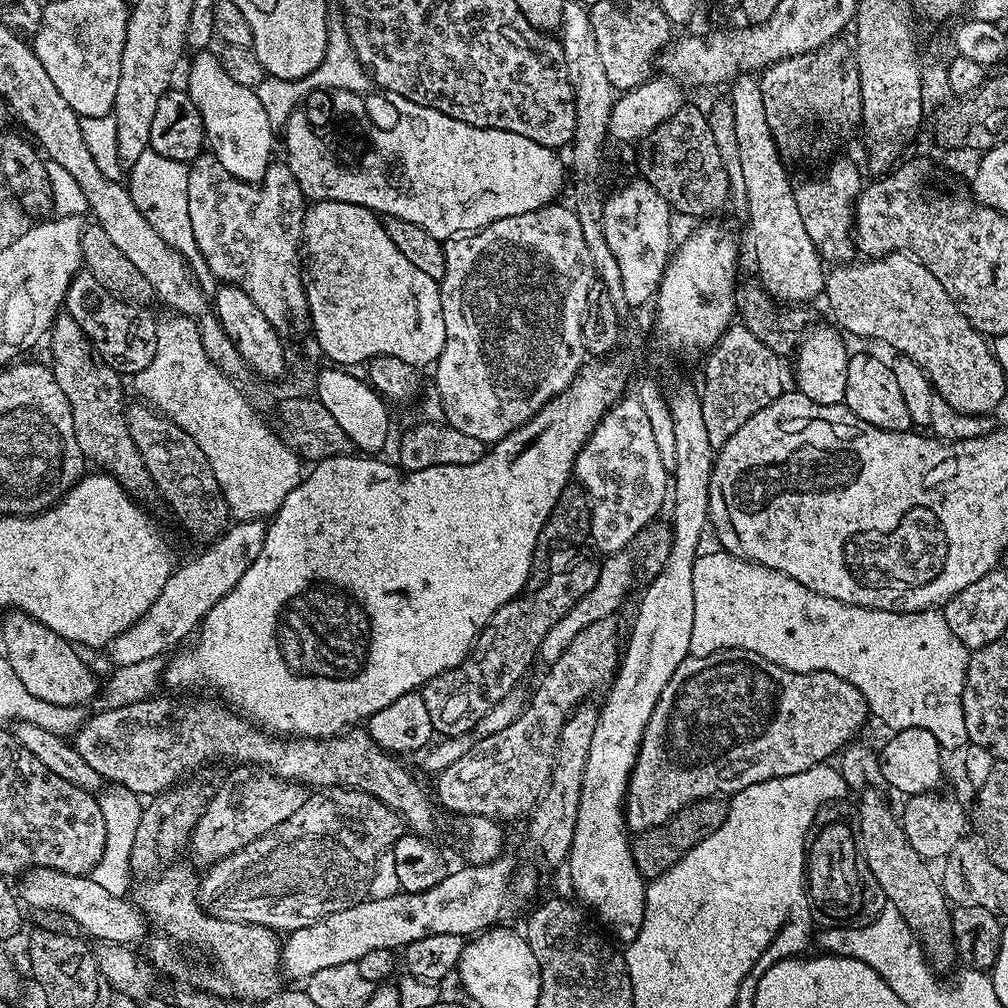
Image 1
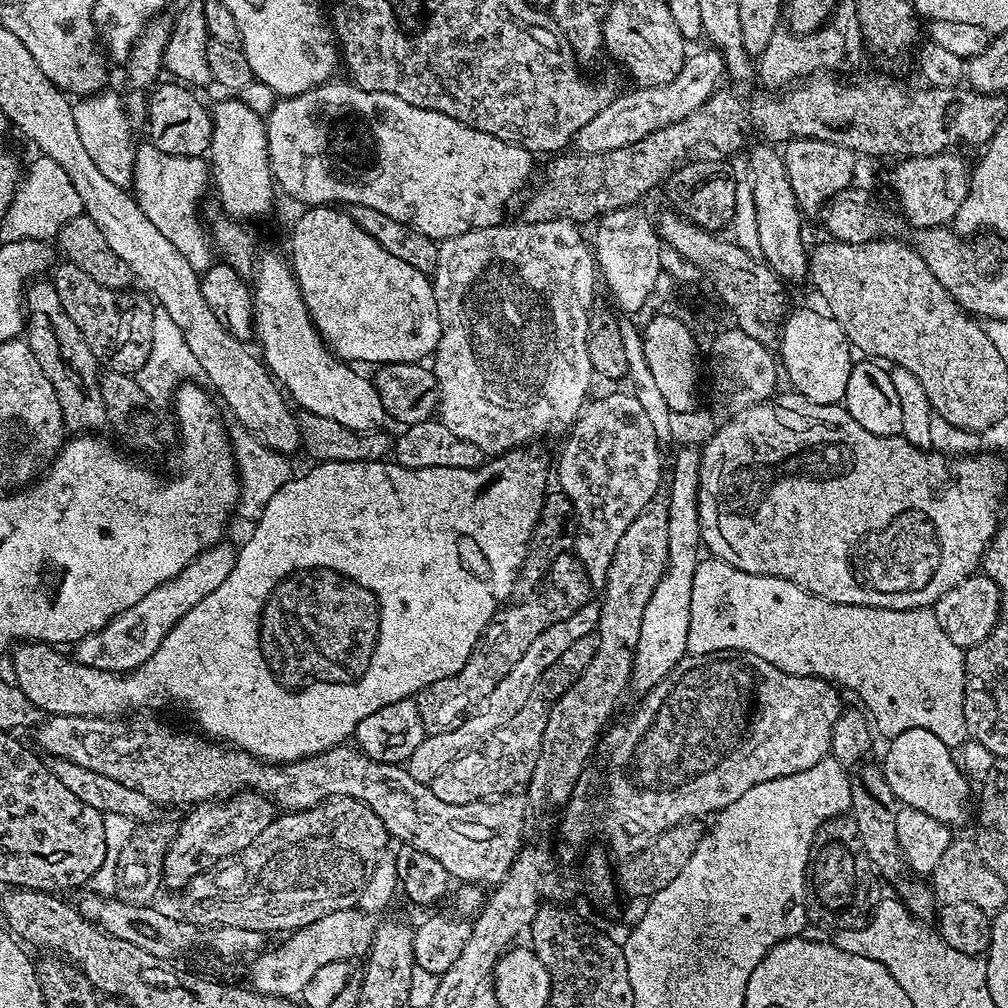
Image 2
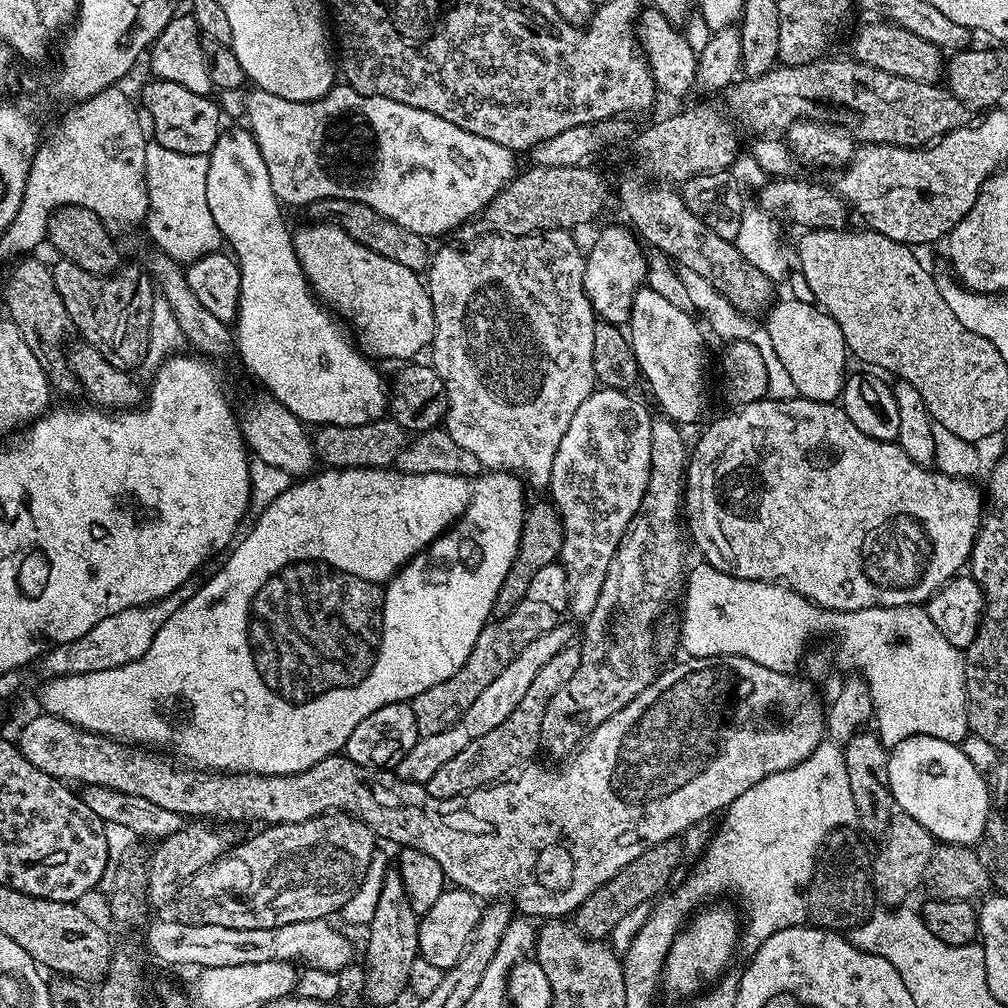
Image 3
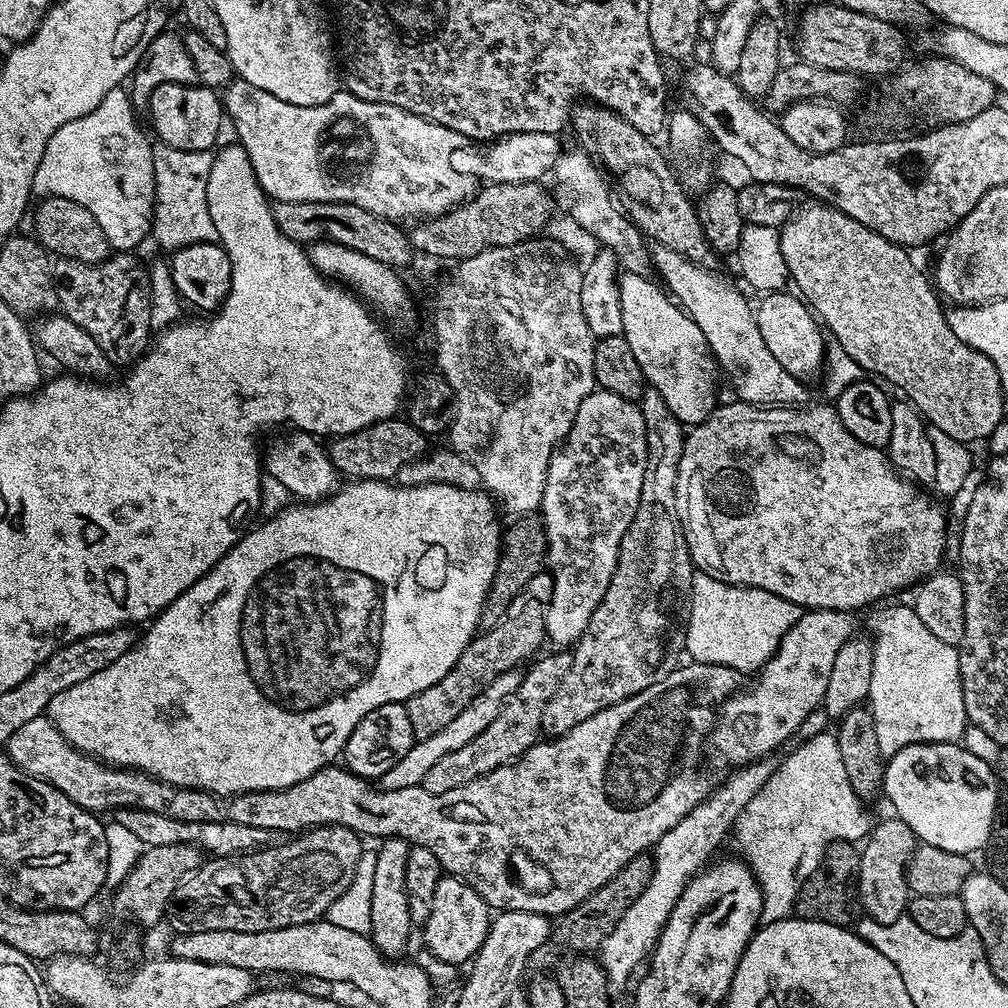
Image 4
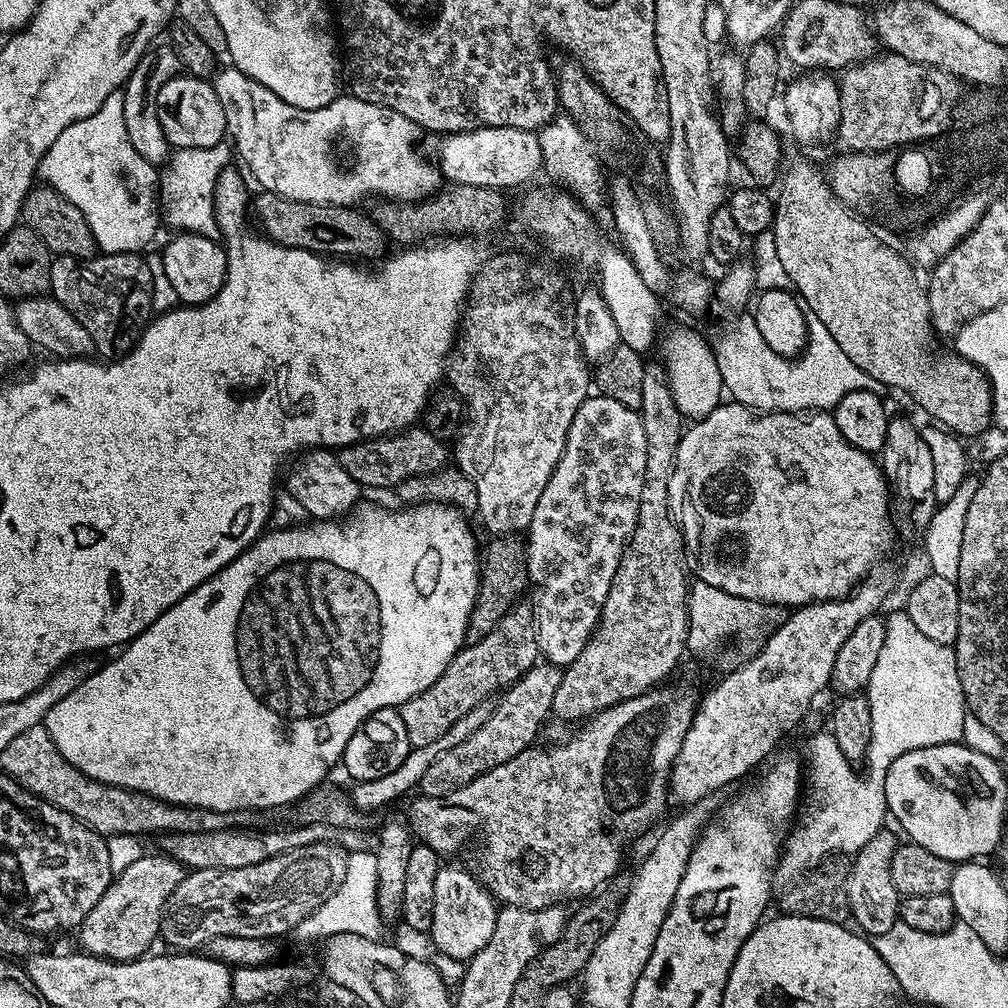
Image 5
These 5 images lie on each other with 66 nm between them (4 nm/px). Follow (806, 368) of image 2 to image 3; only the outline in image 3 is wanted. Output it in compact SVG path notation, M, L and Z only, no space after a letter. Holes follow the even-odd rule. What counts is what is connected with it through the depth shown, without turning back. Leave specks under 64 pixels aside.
M788 298L775 301L767 309L768 316L764 327L779 362L794 383L797 395L808 401L833 403L841 397L846 379L844 370L848 351L845 339L831 315L811 301L805 300Z

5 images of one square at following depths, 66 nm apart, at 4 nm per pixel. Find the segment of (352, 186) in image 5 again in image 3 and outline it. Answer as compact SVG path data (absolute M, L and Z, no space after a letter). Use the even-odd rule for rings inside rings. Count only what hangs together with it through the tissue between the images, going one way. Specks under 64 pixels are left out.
M334 86L322 98L299 104L298 102L290 102L286 98L278 98L269 92L252 90L252 93L248 96L248 121L246 121L246 127L254 138L254 142L262 156L262 162L266 164L266 170L270 172L270 186L274 186L274 194L276 195L277 200L280 201L281 205L288 206L288 204L300 203L303 205L305 202L311 200L336 198L336 194L342 194L337 188L332 188L332 182L324 178L324 174L318 170L318 166L316 166L316 162L314 162L314 152L312 152L312 126L316 124L314 120L318 120L318 118L322 118L322 116L326 116L326 114L334 114L334 112L346 110L346 108L348 108L348 102L354 104L354 106L350 106L350 108L356 108L358 112L366 112L366 114L370 116L370 122L368 122L368 124L370 124L370 128L372 128L372 130L376 132L376 136L378 136L378 140L374 140L374 142L380 142L380 166L378 166L378 172L376 172L376 180L374 180L374 182L370 180L370 184L374 184L374 186L366 186L366 184L364 184L364 188L360 188L360 192L356 192L356 190L350 192L350 194L354 194L354 199L352 200L354 202L366 202L366 206L378 210L378 214L382 214L386 218L398 222L398 226L406 226L406 230L414 230L414 234L418 234L425 238L444 236L447 232L454 231L463 220L468 220L471 216L472 219L479 217L485 206L487 206L487 204L492 201L492 199L494 199L494 197L497 196L509 182L511 182L513 176L517 175L517 153L513 151L513 149L502 146L498 142L490 142L490 138L482 138L478 134L470 134L466 130L462 130L462 126L454 126L454 122L446 122L446 118L438 118L438 114L427 112L426 110L418 110L414 106L406 106L402 102L394 102L385 96L367 96L366 94L358 94L358 90L354 90L347 86L341 86L341 88L340 86ZM400 138L404 140L404 148L396 148L396 152L394 152L394 148L392 148L392 140L400 140Z

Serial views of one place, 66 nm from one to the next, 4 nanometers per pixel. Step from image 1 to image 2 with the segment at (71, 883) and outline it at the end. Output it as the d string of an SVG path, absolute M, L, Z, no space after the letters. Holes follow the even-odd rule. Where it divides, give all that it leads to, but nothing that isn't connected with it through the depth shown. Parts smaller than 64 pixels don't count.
M91 890L85 891L84 894L85 896L78 900L78 907L87 920L97 924L106 934L122 938L122 942L130 942L133 946L154 954L154 958L172 962L177 959L175 956L184 956L187 952L192 952L199 944L208 944L209 950L217 952L222 959L236 960L239 956L251 957L265 947L266 936L263 932L242 930L238 926L212 926L205 930L201 925L190 924L183 918L176 921L174 917L159 912L156 906L130 905L110 896L99 896Z

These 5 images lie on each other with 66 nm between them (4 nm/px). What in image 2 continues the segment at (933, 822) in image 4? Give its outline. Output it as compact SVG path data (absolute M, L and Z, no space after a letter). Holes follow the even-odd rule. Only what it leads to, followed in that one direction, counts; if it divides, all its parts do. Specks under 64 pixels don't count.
M909 726L902 734L891 737L887 741L888 749L884 752L882 767L886 774L886 782L890 782L890 790L896 795L897 801L905 808L913 808L938 822L949 826L957 826L968 816L968 786L970 780L961 769L953 749L930 734L930 730L922 730L919 726Z

